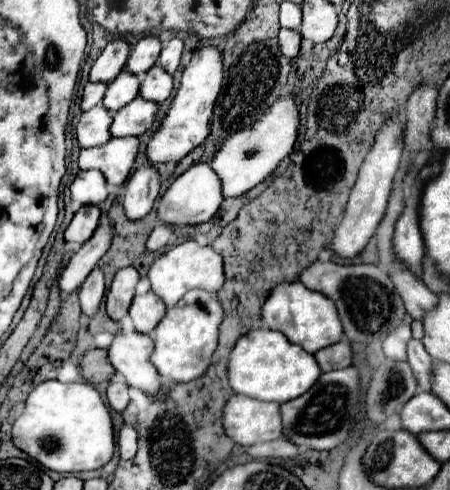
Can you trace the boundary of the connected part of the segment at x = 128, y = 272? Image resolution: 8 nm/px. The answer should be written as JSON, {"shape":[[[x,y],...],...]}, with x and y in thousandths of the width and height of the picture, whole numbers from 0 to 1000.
{"shape":[[[284,543],[258,555],[249,584],[236,600],[236,637],[249,653],[267,653],[284,641],[289,616],[298,608],[298,588],[307,576],[307,555],[302,547]]]}

